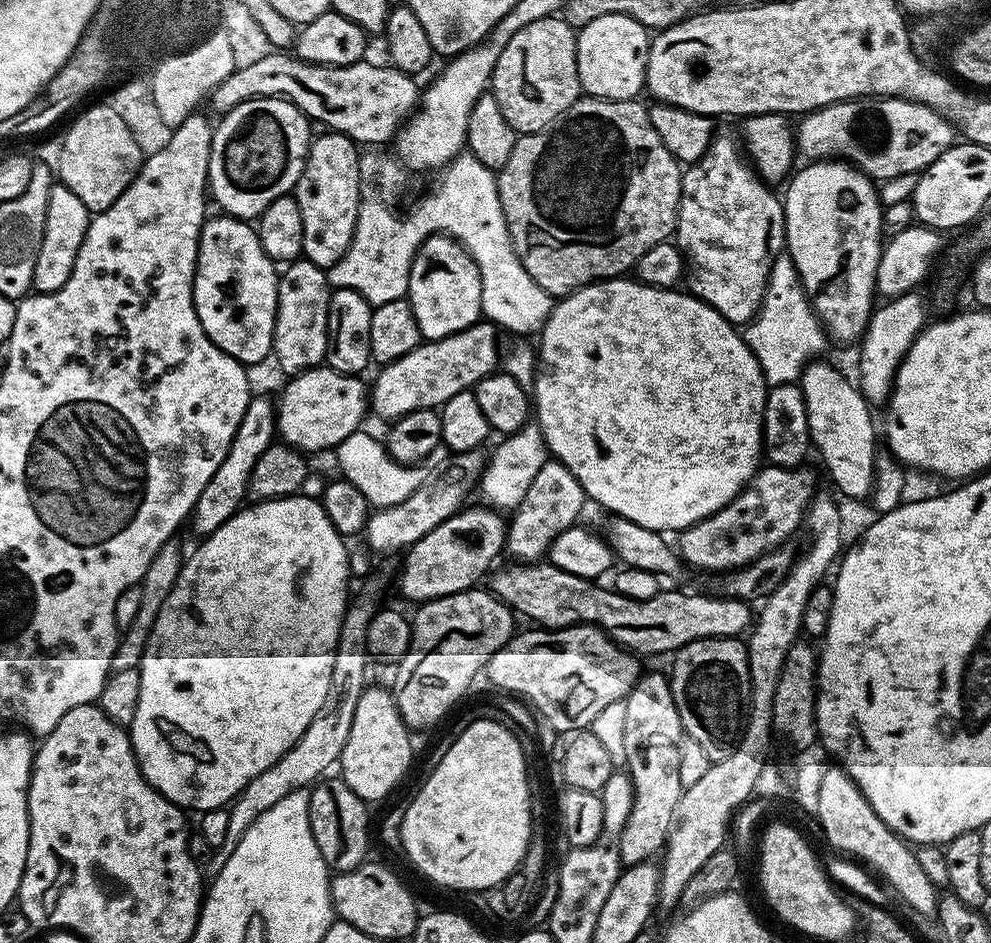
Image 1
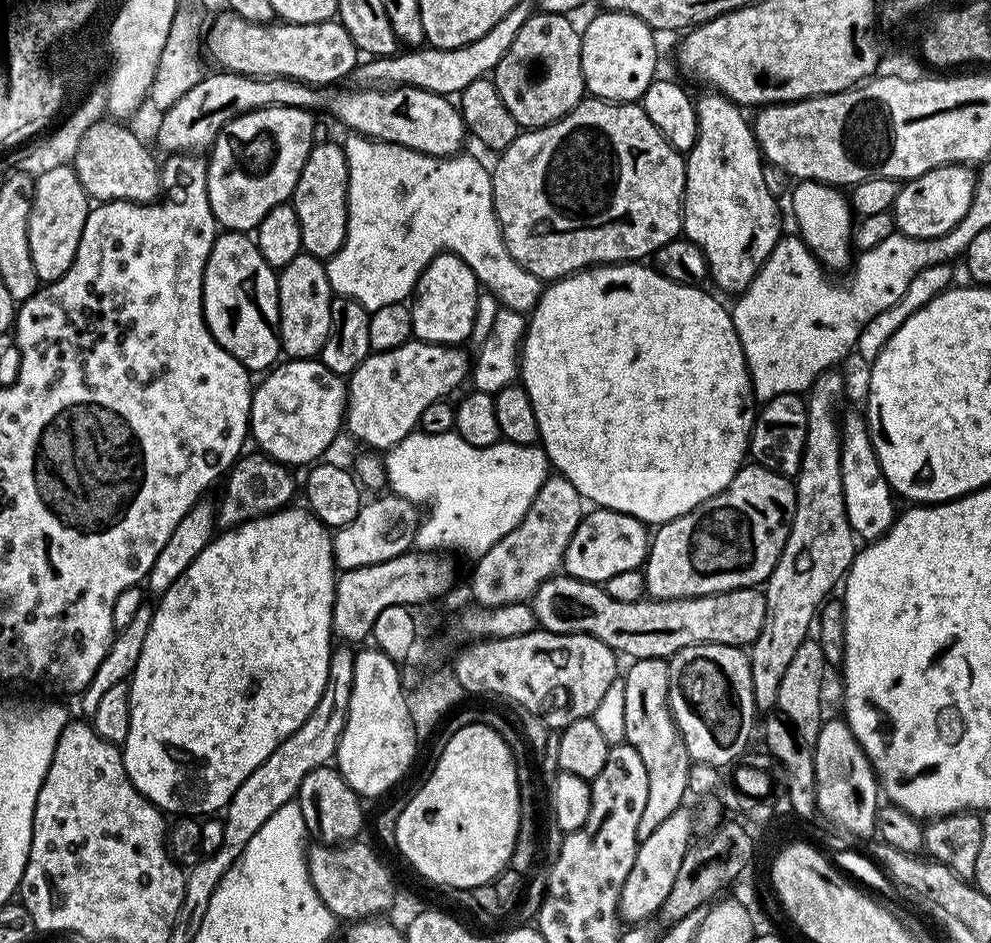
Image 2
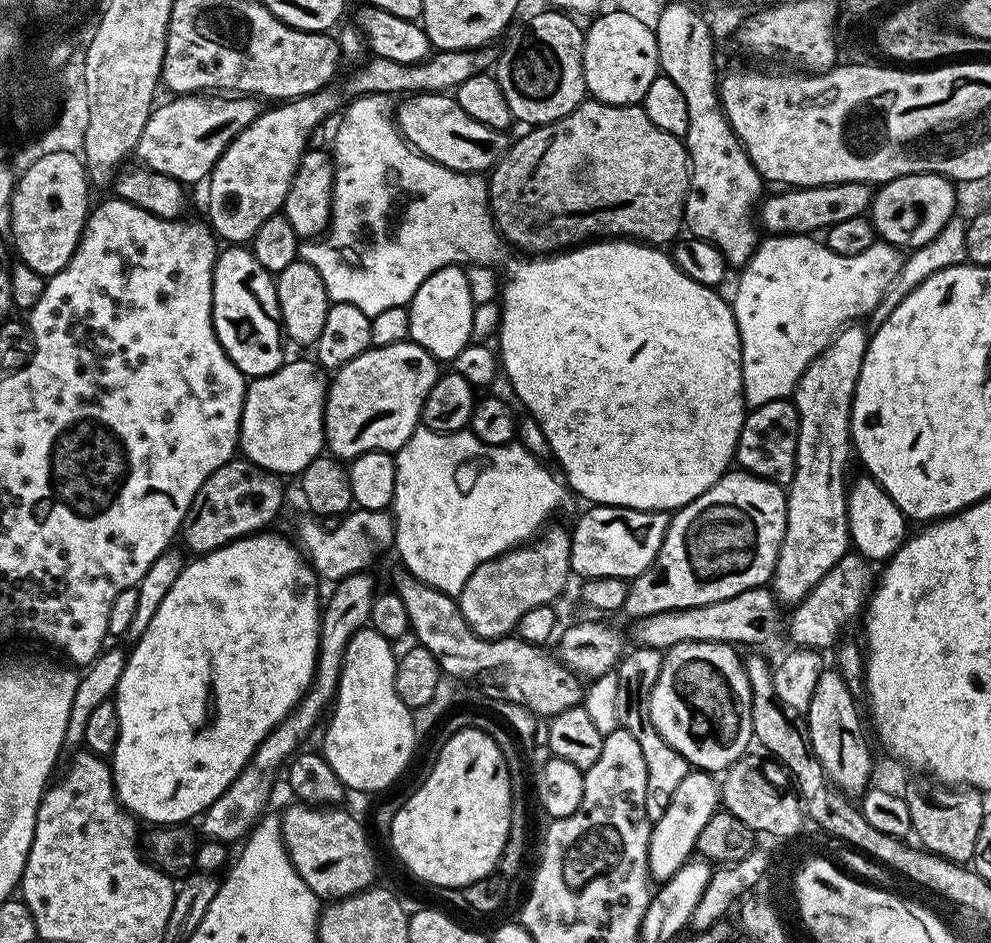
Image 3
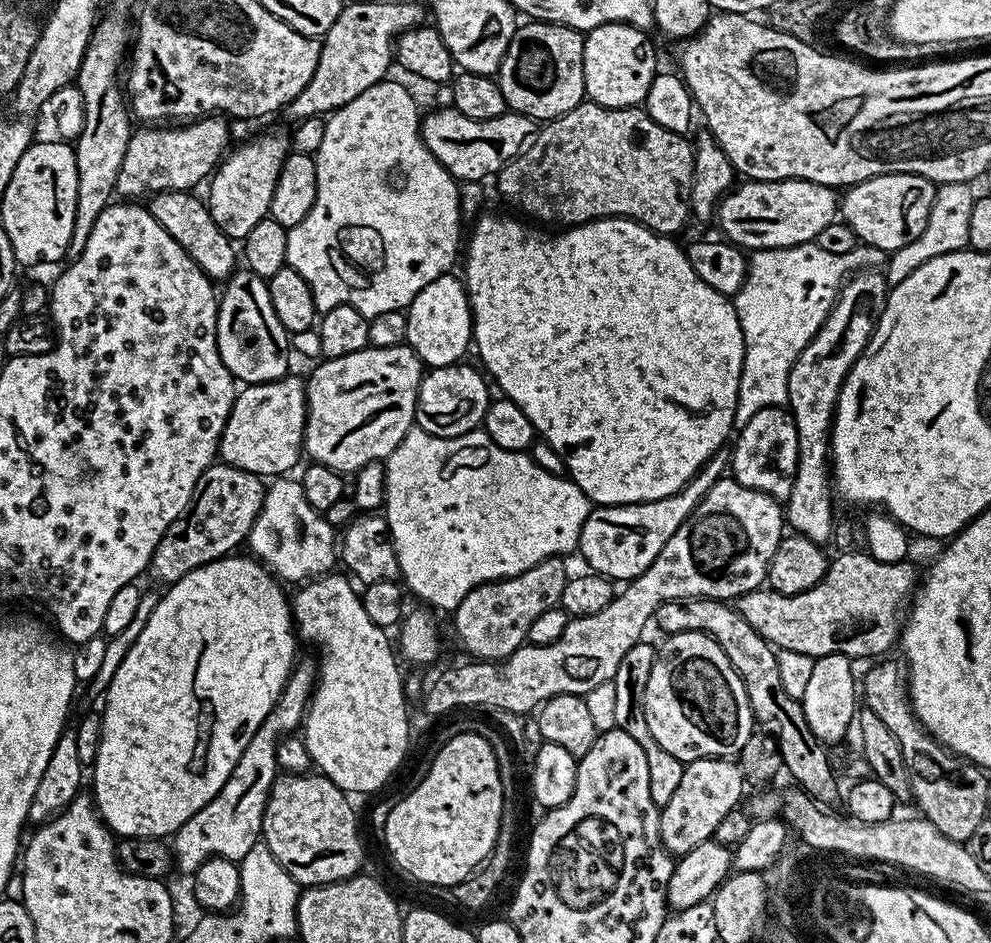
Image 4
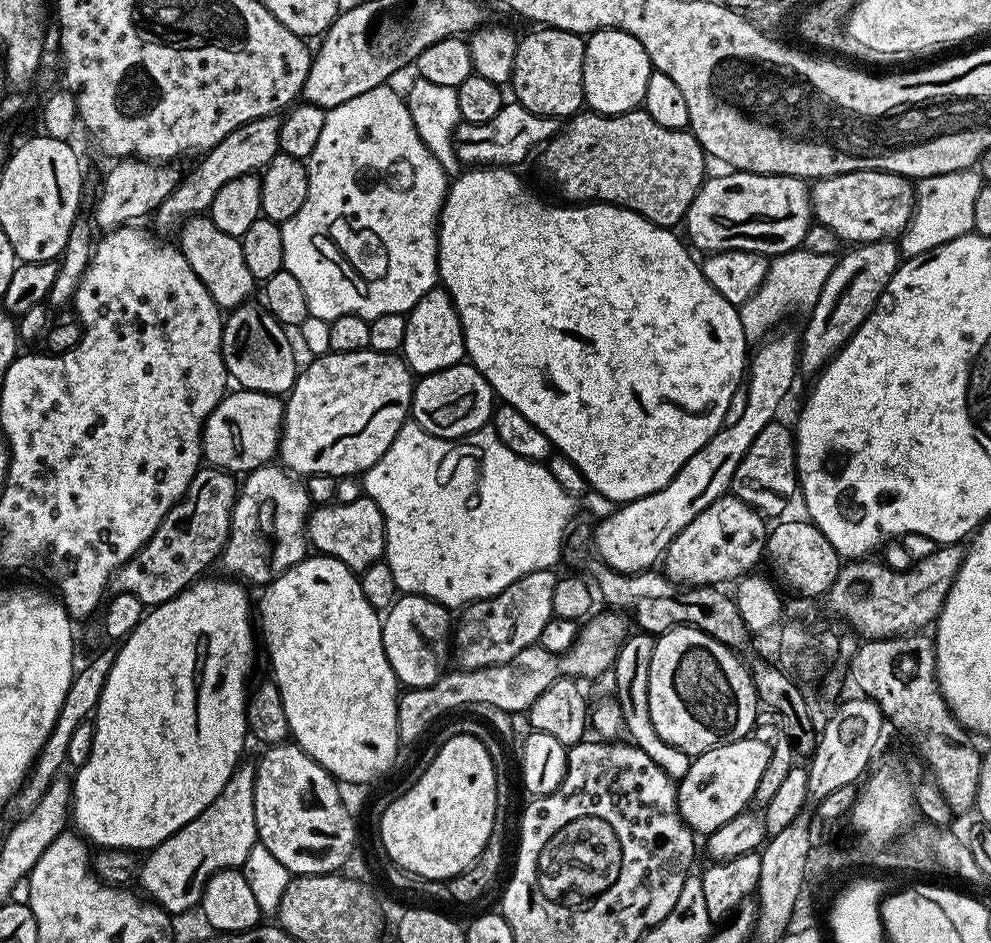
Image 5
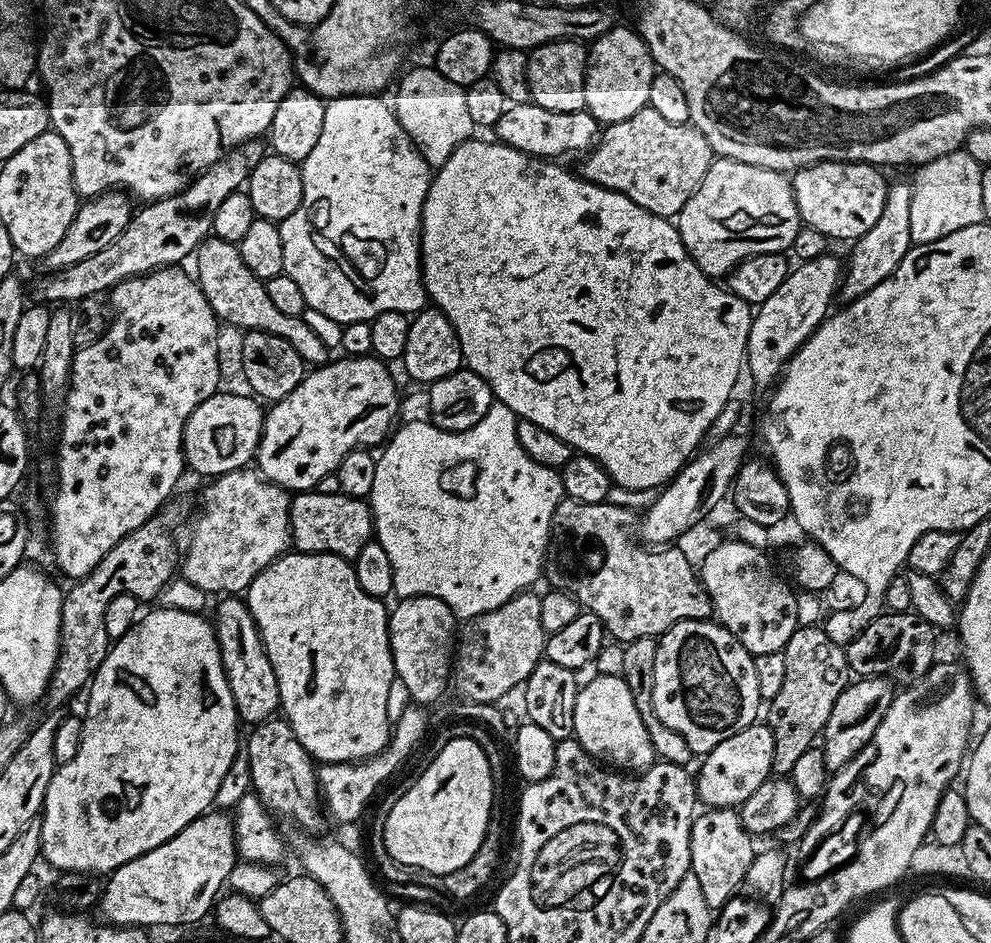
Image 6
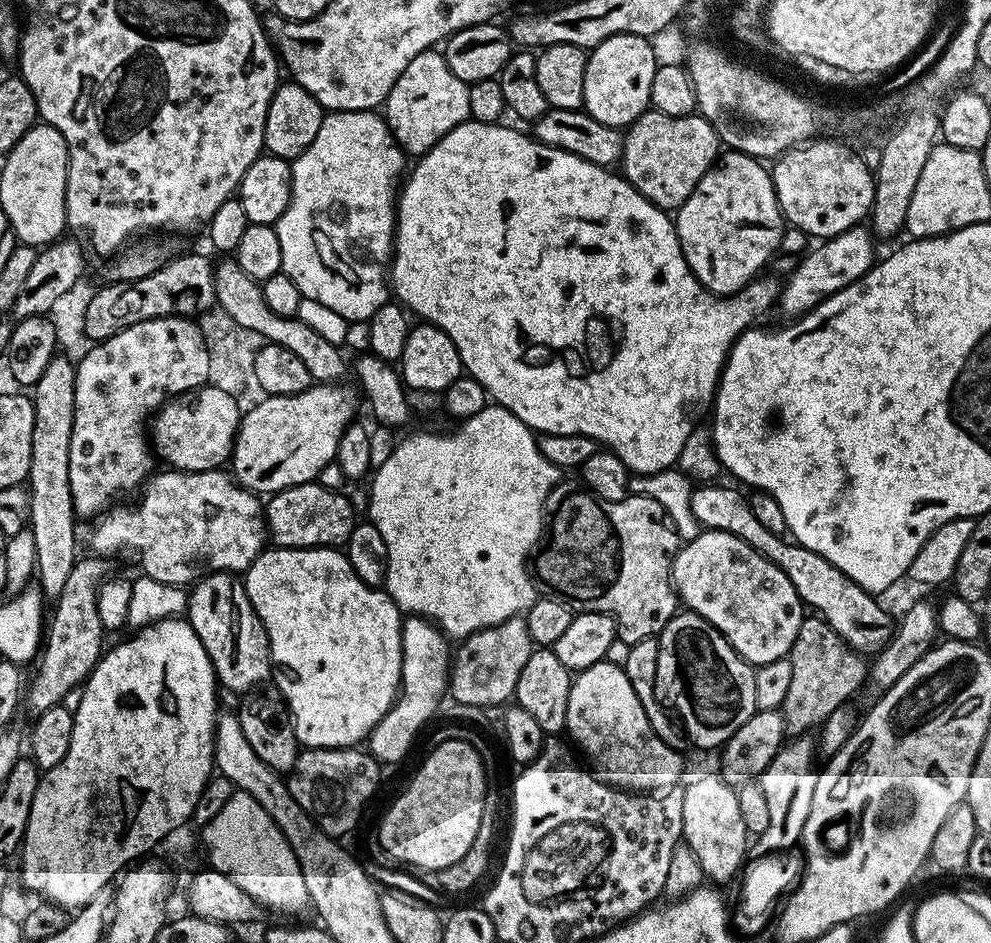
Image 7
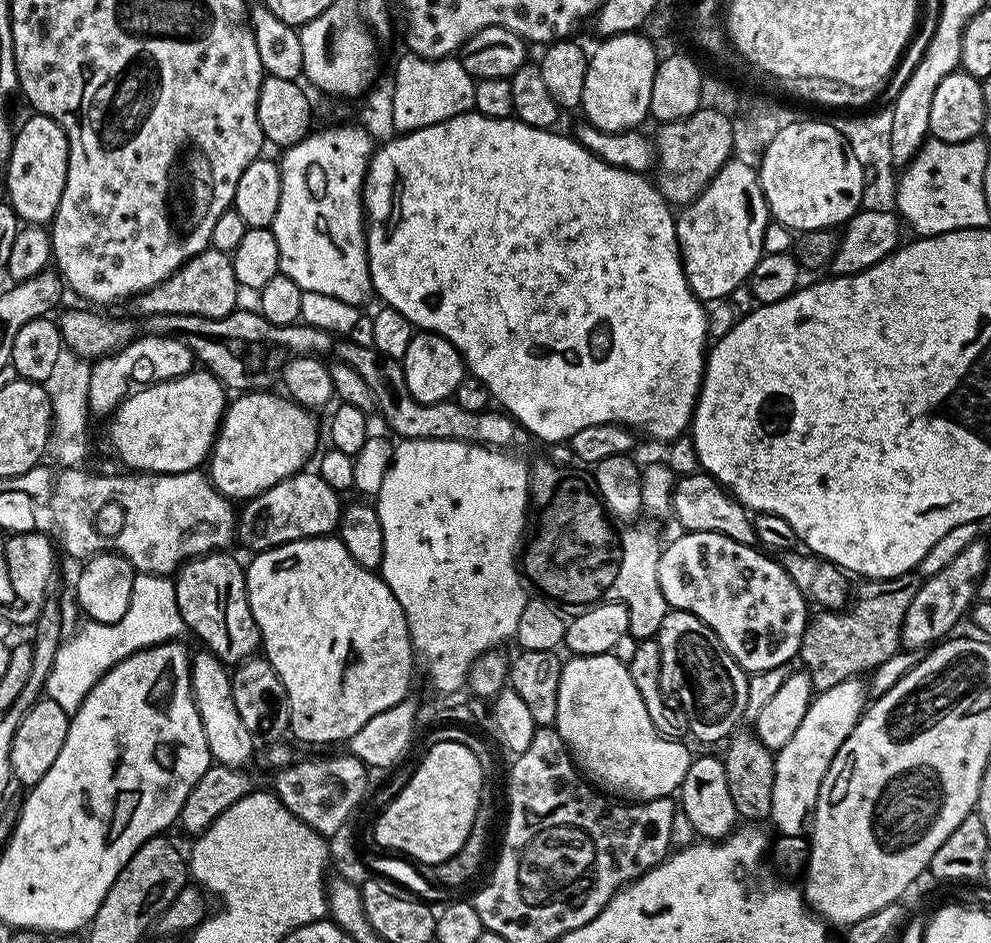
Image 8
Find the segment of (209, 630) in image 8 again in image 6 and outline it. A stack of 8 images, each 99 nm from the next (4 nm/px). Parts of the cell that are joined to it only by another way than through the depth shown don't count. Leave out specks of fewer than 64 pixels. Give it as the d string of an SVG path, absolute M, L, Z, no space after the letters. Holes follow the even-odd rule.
M226 596L216 608L212 621L219 642L223 670L227 676L231 696L234 698L237 719L255 726L271 719L280 708L280 691L273 664L265 652L264 642L247 603L238 596Z

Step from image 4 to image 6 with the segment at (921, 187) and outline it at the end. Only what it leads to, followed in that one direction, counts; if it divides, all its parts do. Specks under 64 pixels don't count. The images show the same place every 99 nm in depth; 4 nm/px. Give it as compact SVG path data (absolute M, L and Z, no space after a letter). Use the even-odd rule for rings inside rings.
M827 160L791 173L792 193L801 221L807 227L822 230L829 241L855 242L870 230L870 226L874 226L874 222L878 222L878 214L882 214L889 181L884 180L880 172L883 171L875 164Z

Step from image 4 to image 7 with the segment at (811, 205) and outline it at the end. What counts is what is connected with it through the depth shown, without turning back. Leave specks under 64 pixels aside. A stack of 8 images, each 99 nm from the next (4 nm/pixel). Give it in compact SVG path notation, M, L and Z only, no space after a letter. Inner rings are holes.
M725 151L717 159L712 171L706 173L698 186L694 186L690 198L686 198L681 208L675 209L674 223L682 254L700 285L715 296L724 296L726 290L743 290L757 279L759 272L756 271L777 255L786 221L780 213L780 203L772 185L772 173L760 164L763 163L757 157L747 156L745 152Z

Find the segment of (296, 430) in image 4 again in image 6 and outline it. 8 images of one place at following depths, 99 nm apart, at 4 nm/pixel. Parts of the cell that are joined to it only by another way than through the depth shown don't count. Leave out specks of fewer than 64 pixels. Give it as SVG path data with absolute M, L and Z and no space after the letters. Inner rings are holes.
M221 390L206 398L206 402L199 404L194 414L190 414L184 427L184 462L191 471L193 468L203 478L215 478L247 468L255 461L266 412L255 404L257 401L251 395L248 396Z

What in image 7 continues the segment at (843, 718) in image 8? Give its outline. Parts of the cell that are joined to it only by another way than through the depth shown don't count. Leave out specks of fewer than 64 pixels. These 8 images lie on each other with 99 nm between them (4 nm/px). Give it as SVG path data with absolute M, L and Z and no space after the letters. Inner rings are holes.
M799 737L787 743L771 760L767 770L758 778L760 788L766 796L770 809L772 828L778 833L799 839L803 835L806 820L813 805L814 790L817 788L817 769L814 770L812 744L807 737Z

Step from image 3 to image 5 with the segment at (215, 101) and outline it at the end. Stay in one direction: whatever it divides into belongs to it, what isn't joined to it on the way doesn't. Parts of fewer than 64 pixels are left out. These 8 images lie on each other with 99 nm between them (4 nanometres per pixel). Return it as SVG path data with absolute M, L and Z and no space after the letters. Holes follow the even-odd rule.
M120 158L104 176L100 184L100 197L96 200L90 220L101 233L111 232L133 222L140 222L143 216L151 217L167 196L171 196L182 179L182 172L168 162L153 162L139 158Z

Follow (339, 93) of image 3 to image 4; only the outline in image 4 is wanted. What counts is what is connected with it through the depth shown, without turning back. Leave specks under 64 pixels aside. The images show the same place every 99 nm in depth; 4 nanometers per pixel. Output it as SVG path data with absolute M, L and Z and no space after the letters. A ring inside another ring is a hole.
M268 132L265 136L254 137L237 152L229 151L212 173L207 185L206 203L214 222L218 222L229 240L243 241L250 230L254 230L254 226L268 216L270 198L274 198L274 186L278 186L278 174L289 151L290 140L285 133L283 136L280 132Z

